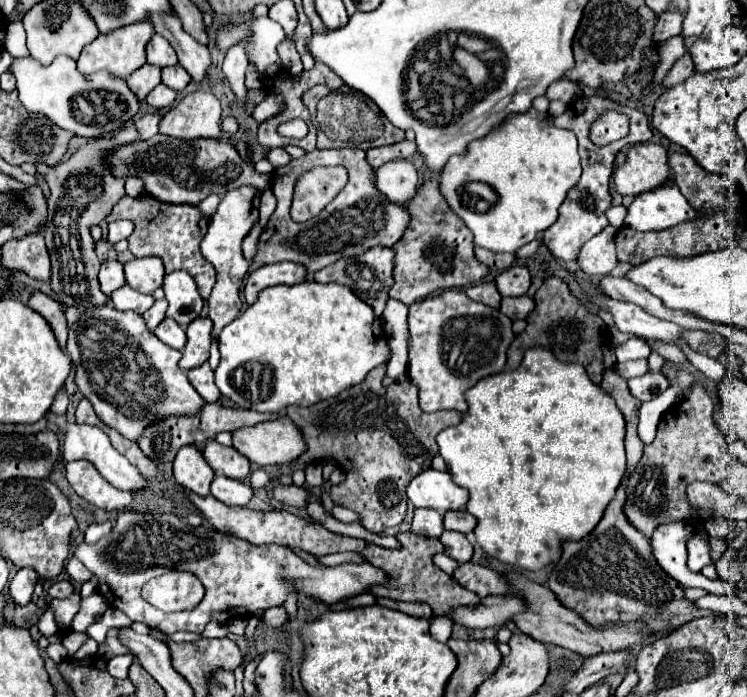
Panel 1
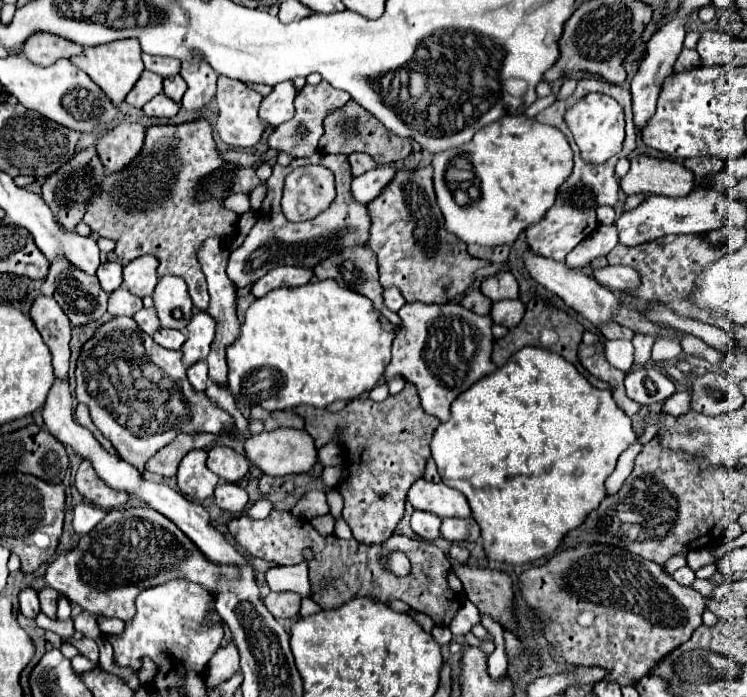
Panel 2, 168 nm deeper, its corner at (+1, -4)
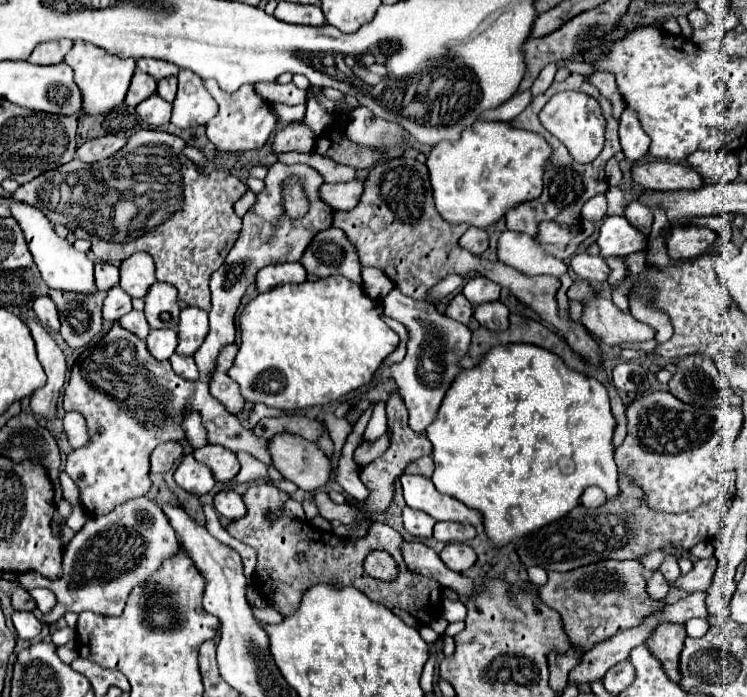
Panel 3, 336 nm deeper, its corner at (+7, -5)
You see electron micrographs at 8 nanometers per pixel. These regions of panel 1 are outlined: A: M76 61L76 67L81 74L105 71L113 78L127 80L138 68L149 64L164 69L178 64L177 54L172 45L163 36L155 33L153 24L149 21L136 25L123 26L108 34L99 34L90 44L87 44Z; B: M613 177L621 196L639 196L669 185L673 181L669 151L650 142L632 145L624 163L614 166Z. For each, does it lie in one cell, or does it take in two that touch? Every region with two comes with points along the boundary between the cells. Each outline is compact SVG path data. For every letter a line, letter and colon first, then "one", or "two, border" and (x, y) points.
A: two, border (155, 33), (148, 39), (144, 47), (144, 57), (147, 63)
B: one

